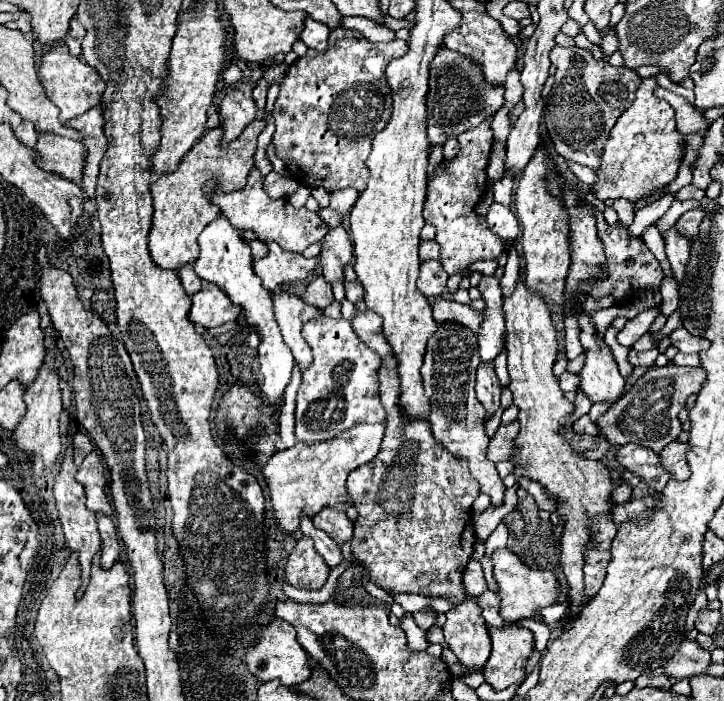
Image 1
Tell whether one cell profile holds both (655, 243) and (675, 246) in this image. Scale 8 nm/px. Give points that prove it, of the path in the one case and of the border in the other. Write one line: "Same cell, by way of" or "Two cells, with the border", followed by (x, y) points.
Two cells, with the border (661, 234), (661, 237), (664, 239), (665, 242), (666, 256), (668, 257), (669, 263), (672, 265), (673, 277)

